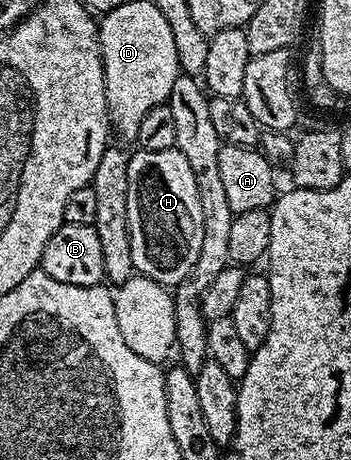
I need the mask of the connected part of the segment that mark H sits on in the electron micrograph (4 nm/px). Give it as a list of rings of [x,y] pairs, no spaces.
[[[177,148],[164,152],[135,149],[133,153],[129,155],[128,164],[128,228],[132,264],[139,275],[173,288],[186,279],[192,264],[196,264],[200,244],[204,241],[204,216],[200,216],[200,192],[196,192],[196,176]]]

